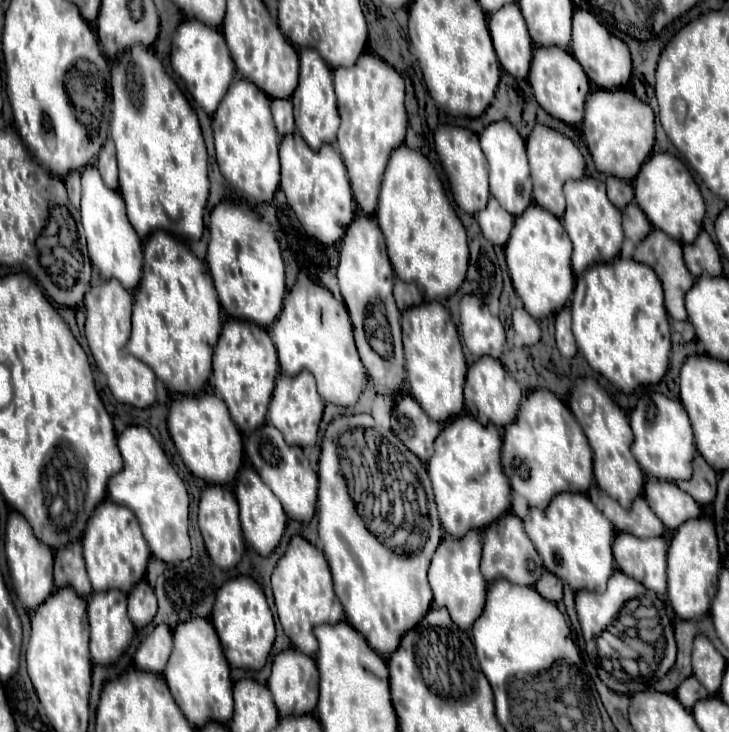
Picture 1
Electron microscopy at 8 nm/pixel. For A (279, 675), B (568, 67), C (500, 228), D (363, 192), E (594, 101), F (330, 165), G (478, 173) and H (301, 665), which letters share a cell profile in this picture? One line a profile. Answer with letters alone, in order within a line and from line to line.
A H
B
C
D
E
F
G

